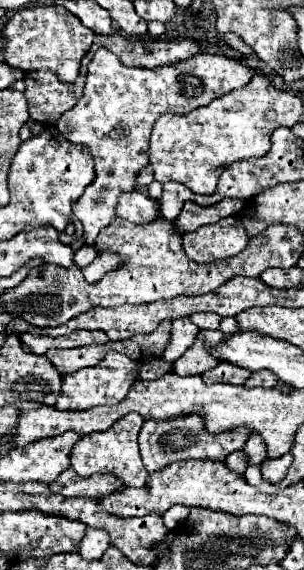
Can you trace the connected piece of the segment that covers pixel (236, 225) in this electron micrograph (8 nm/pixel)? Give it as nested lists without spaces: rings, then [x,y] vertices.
[[[238,216],[224,218],[218,224],[200,226],[198,230],[184,234],[182,238],[184,238],[184,252],[200,264],[236,256],[248,246],[250,240]]]

